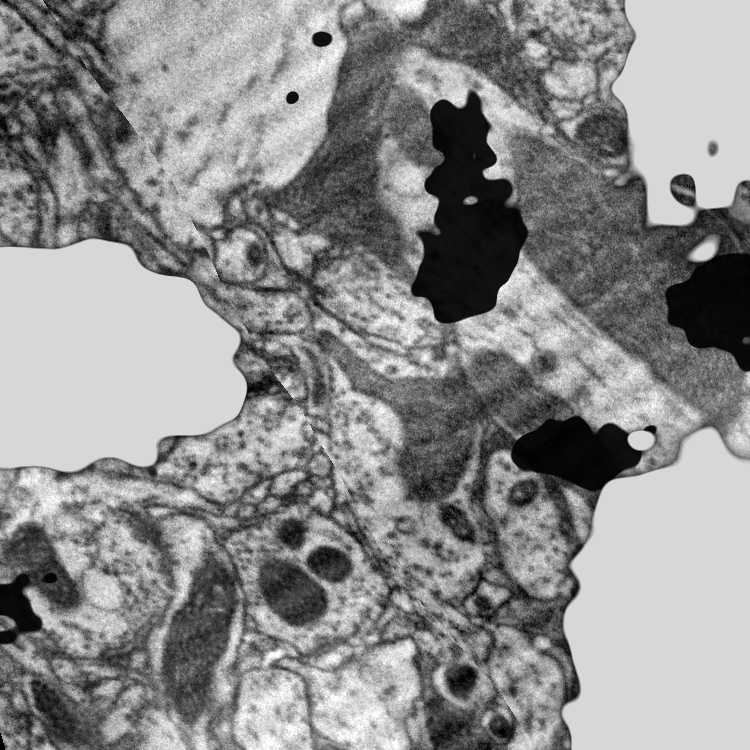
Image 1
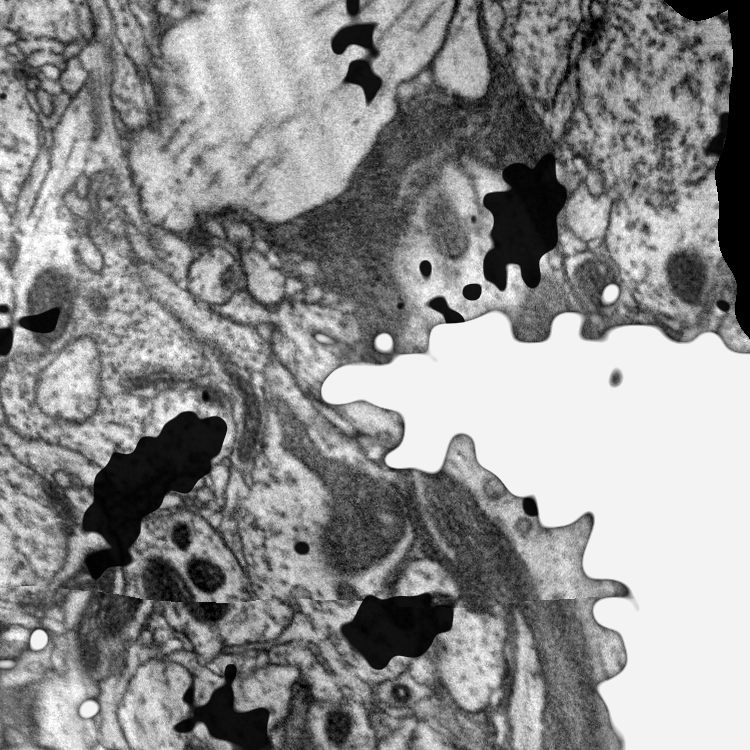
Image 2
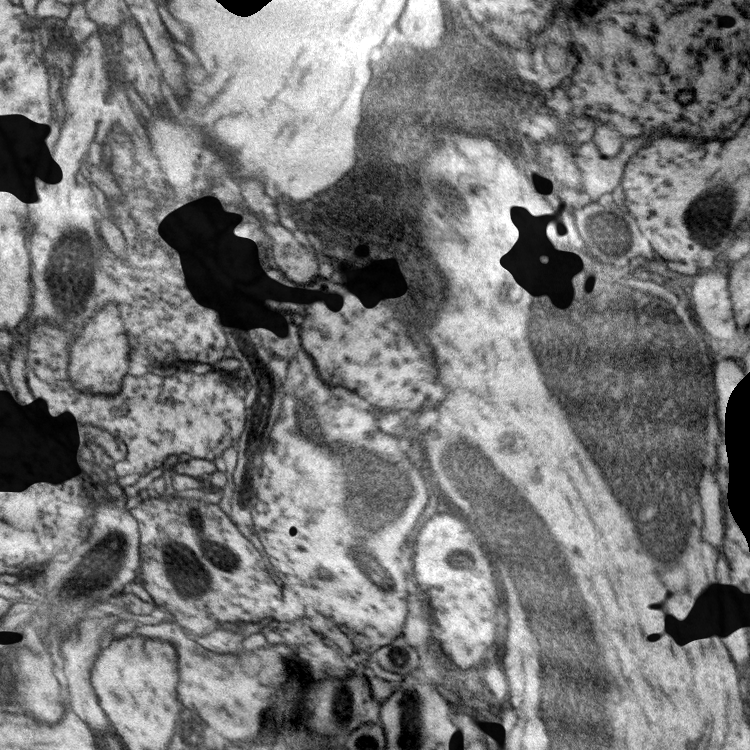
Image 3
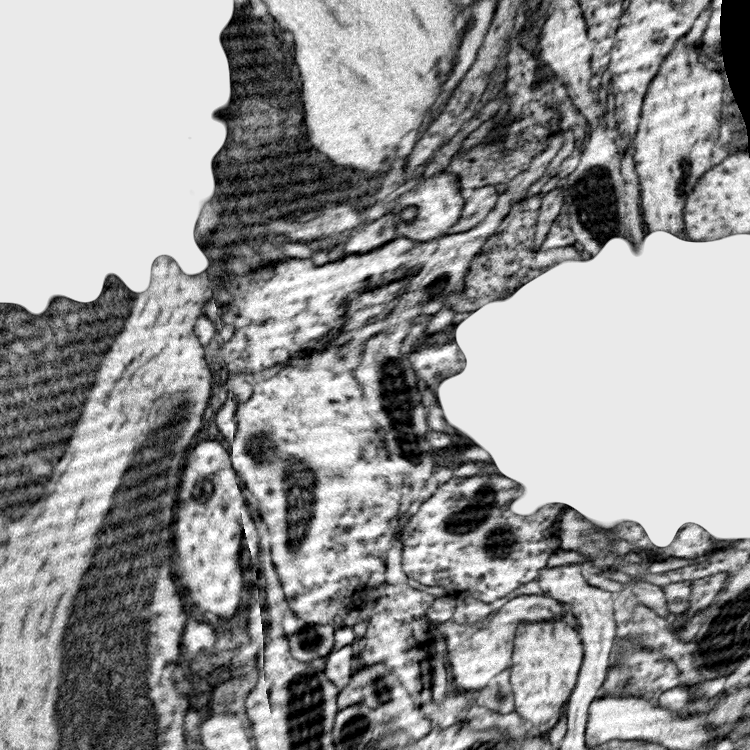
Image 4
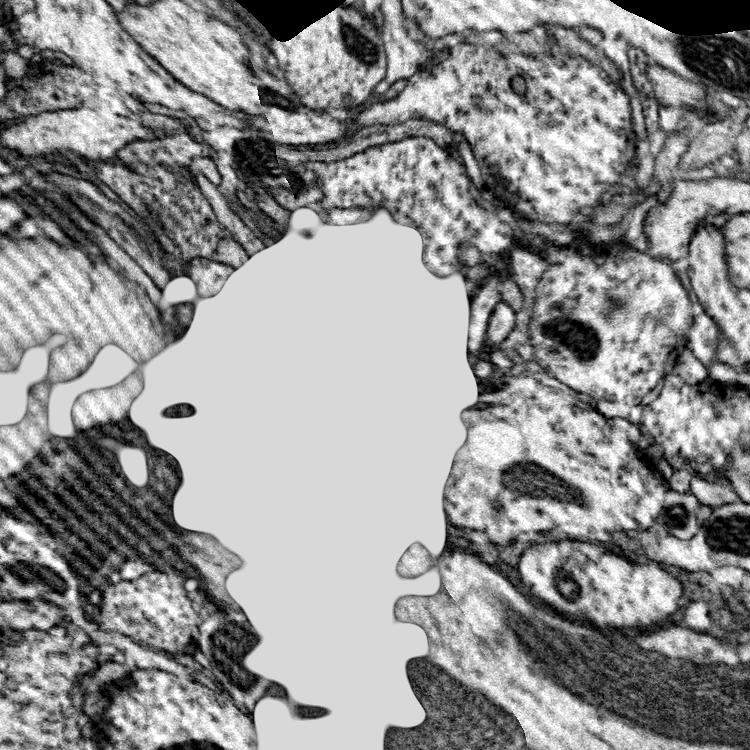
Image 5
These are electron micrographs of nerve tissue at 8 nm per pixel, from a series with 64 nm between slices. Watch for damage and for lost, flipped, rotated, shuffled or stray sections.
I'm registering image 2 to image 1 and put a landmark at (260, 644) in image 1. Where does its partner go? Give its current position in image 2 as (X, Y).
(160, 630)

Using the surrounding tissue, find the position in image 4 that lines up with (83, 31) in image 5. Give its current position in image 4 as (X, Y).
(656, 9)

